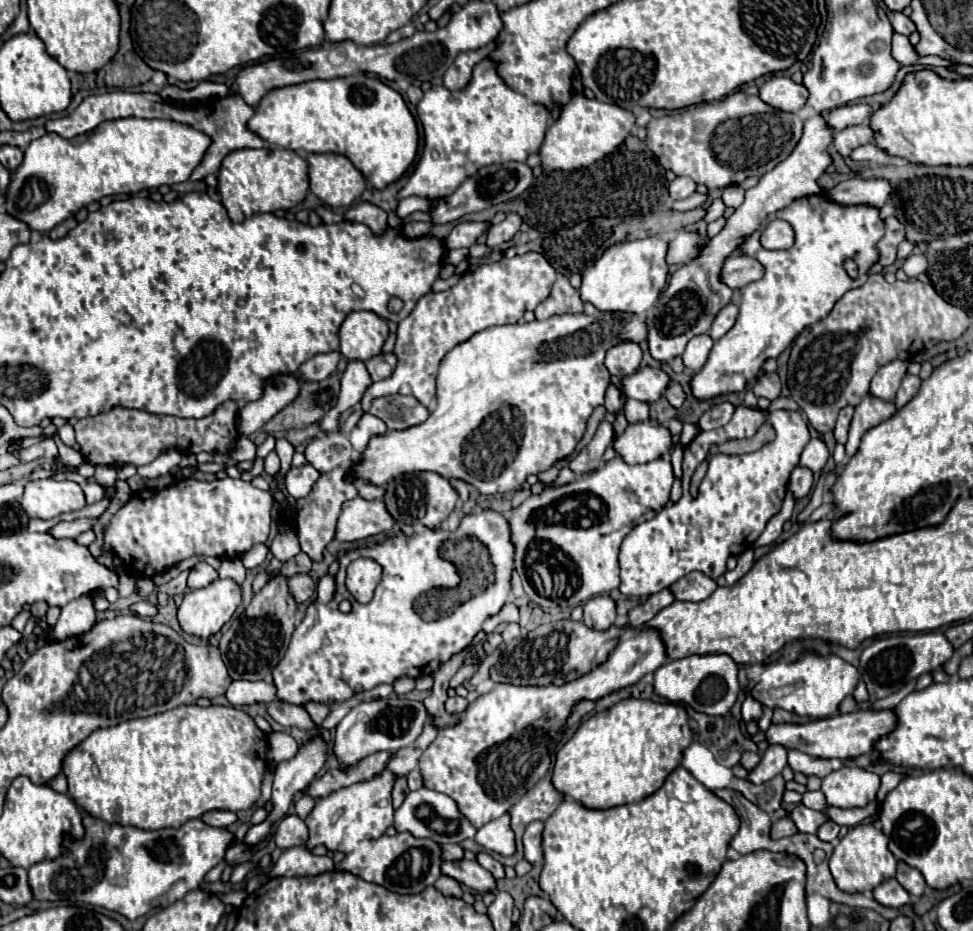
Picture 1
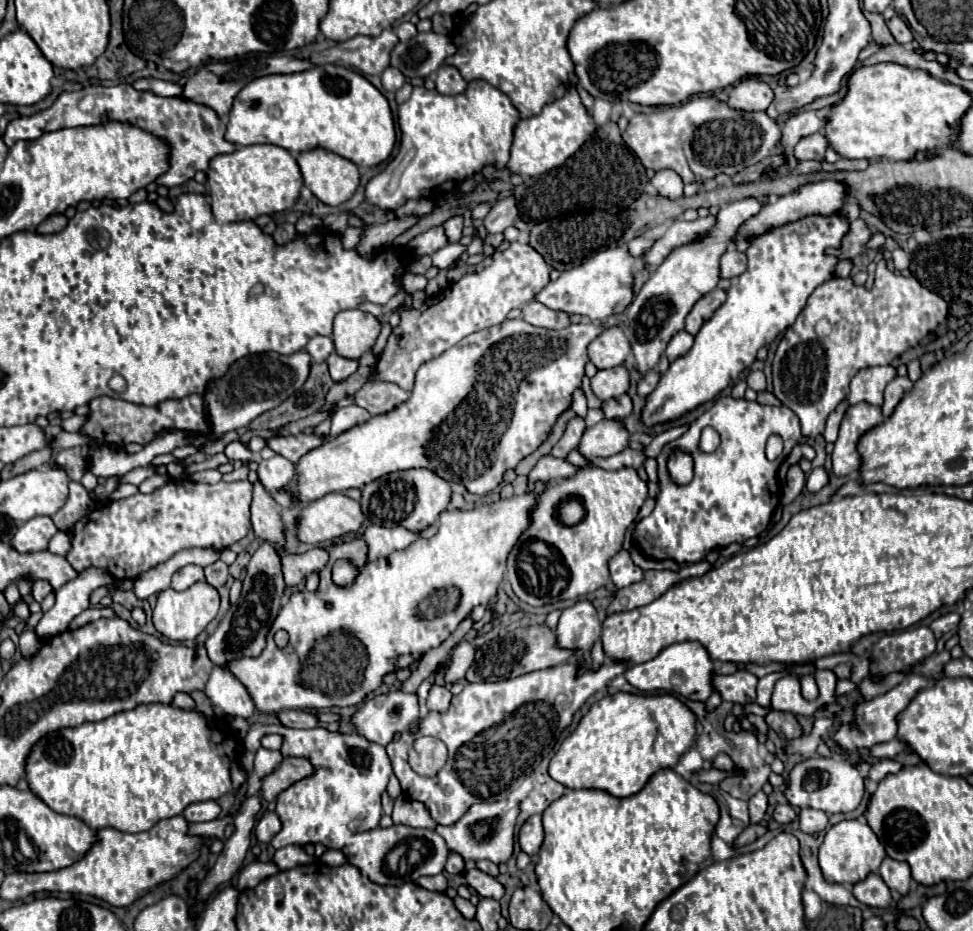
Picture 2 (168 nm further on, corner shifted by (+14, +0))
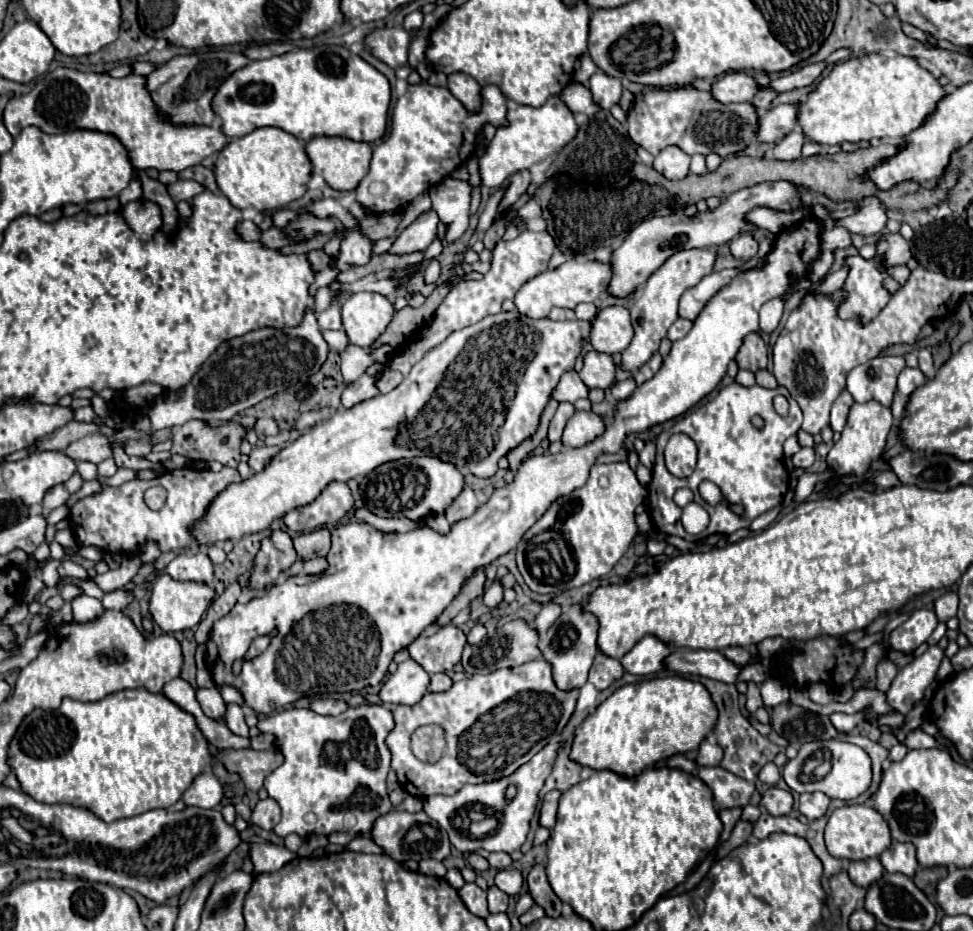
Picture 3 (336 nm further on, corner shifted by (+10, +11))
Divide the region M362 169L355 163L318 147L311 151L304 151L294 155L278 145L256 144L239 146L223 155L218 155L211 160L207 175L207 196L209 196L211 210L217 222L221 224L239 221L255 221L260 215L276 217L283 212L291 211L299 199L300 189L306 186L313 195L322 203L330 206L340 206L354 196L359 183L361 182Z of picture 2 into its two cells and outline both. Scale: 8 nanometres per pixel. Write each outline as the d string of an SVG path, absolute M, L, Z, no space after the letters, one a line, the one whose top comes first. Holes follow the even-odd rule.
M256 144L239 146L223 155L211 160L207 175L207 196L209 196L211 210L217 222L221 224L239 221L255 221L260 215L276 217L283 212L291 211L299 199L300 189L304 185L302 172L300 172L296 155L272 144Z
M322 147L296 154L296 158L300 172L302 172L304 186L322 203L340 206L354 196L361 182L362 169L358 168L352 161L336 155L332 151L322 149Z

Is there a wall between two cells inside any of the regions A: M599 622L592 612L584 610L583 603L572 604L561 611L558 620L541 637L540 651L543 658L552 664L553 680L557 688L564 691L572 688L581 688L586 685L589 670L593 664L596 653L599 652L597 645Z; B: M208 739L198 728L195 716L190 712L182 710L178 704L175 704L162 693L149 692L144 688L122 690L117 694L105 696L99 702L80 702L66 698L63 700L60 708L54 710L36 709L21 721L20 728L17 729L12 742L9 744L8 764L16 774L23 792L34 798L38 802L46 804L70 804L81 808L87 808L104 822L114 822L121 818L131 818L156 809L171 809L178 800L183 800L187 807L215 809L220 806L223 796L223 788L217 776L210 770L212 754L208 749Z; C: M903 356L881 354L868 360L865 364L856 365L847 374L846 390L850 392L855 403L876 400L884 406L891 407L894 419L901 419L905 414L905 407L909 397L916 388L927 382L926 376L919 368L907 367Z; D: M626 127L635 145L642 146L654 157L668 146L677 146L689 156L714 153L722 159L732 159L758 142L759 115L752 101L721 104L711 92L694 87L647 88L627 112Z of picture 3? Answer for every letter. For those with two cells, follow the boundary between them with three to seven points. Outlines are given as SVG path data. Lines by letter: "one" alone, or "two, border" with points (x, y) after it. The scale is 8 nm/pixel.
A: one
B: two, border (209, 770), (202, 771), (191, 782), (181, 794), (181, 799)
C: two, border (906, 367), (896, 376), (896, 386), (890, 403), (891, 406)
D: one

